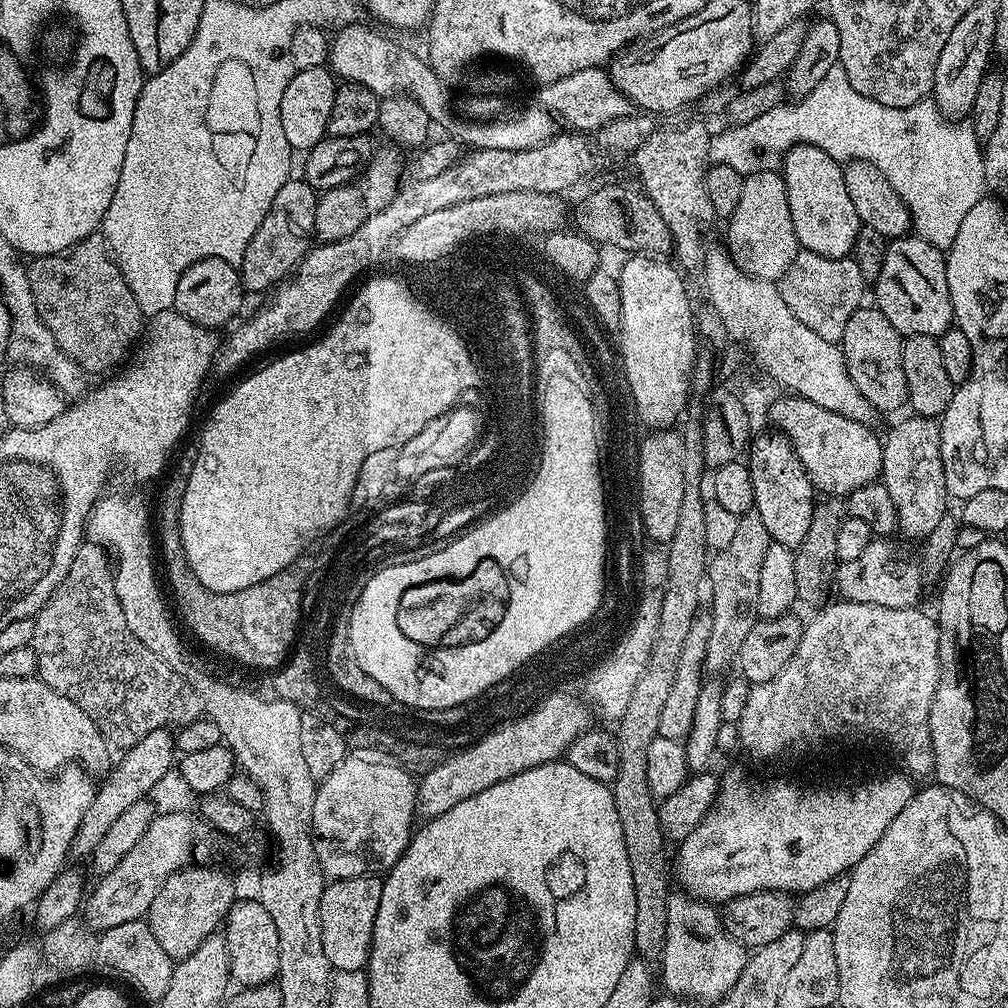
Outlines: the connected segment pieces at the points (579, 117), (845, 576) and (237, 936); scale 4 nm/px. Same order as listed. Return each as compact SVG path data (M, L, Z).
M603 67L578 70L578 74L566 74L558 82L550 82L539 89L539 107L551 112L557 121L569 124L569 129L580 134L599 133L616 120L624 120L633 115L634 105L614 86L611 75Z
M873 538L866 546L866 550L862 550L862 554L858 554L858 558L854 558L854 562L843 562L837 567L834 588L837 593L840 591L839 599L866 602L874 606L890 606L891 608L914 608L921 603L920 595L923 594L924 583L926 583L921 565L917 561L915 564L914 561L899 556L895 546L891 544L892 542L888 538Z
M237 899L229 910L222 935L228 943L228 971L241 989L273 983L278 977L278 930L259 899Z

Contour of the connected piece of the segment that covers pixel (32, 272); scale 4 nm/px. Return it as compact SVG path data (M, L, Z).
M93 234L82 238L82 242L58 254L35 257L27 265L27 270L30 290L34 294L36 310L41 316L41 321L50 330L58 347L85 373L108 372L116 367L119 369L129 359L134 345L141 339L146 317L134 294L130 294L130 286L126 286L126 278L116 264L103 235Z

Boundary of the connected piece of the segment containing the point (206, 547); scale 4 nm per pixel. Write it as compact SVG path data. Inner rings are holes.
M373 282L371 286L361 283L359 288L360 293L349 302L340 321L321 340L297 352L288 352L273 364L250 373L225 400L217 402L212 417L205 422L180 508L182 546L186 550L190 570L194 570L202 586L218 592L249 588L256 586L256 580L265 580L268 572L276 572L280 564L288 564L288 560L292 560L292 556L296 556L296 552L300 552L300 548L304 548L316 532L326 532L340 519L339 513L346 510L346 502L350 499L352 480L356 480L356 468L360 468L360 460L364 460L368 452L376 452L376 448L384 448L384 444L404 445L404 436L412 436L412 432L416 432L428 416L436 416L436 412L440 412L440 408L444 408L444 404L448 404L460 388L468 388L468 384L476 380L476 372L472 372L472 364L468 364L468 352L464 352L464 344L456 340L455 327L447 319L429 318L424 308L412 305L411 299L401 292L400 284L396 282Z

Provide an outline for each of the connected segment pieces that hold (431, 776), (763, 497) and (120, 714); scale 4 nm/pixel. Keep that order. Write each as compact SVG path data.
M564 690L555 692L553 698L546 700L543 709L528 715L519 725L497 732L495 736L477 744L472 751L465 752L464 756L447 758L441 765L423 773L416 790L417 813L421 817L424 815L425 821L433 820L438 814L446 814L450 806L458 806L458 802L474 798L474 794L482 794L482 790L490 790L490 786L506 782L506 778L514 778L514 774L522 774L522 770L559 761L567 753L574 738L590 728L589 709L567 694Z
M775 430L769 433L769 436L757 435L751 441L746 456L750 482L754 482L754 510L762 518L774 544L795 550L810 530L810 518L818 506L818 500L815 500L817 497L808 472L796 457L788 437Z
M81 543L70 570L66 570L66 578L62 578L54 594L34 617L36 625L31 646L38 658L36 670L39 683L70 698L74 706L82 709L96 723L113 749L127 750L146 738L146 734L159 728L193 724L201 719L202 705L196 693L169 664L162 662L154 650L146 650L146 646L142 646L142 642L130 634L126 614L122 614L122 606L116 597L113 575L108 553L98 544Z

